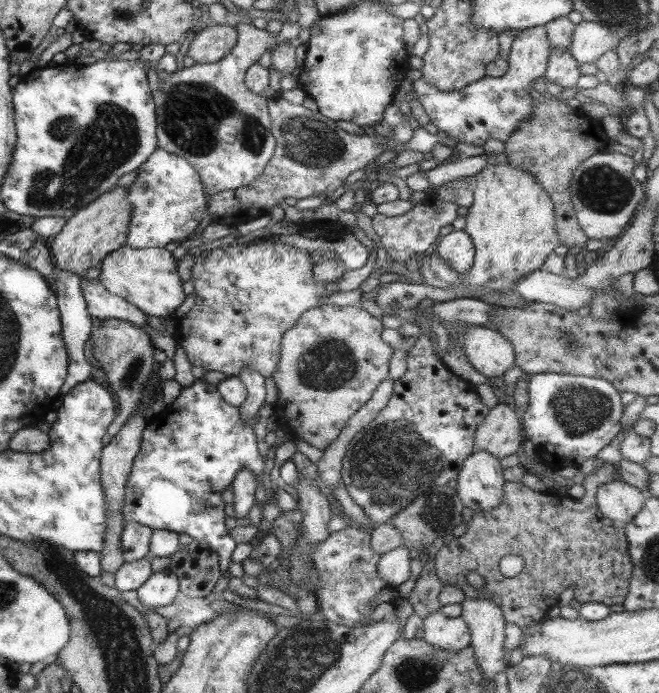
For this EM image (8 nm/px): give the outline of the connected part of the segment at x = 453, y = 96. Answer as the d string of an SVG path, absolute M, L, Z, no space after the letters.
M543 26L517 30L508 61L509 67L504 76L484 76L454 92L442 92L422 79L413 81L414 90L420 104L430 117L430 128L457 142L482 146L490 138L507 142L518 125L533 116L534 99L530 96L531 84L544 76L551 55L551 44Z

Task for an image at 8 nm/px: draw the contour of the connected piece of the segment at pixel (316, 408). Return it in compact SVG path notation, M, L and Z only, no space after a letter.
M323 305L309 308L300 315L296 324L284 332L279 363L272 373L278 388L278 399L273 414L281 429L325 451L353 414L370 400L376 387L389 376L389 360L394 349L382 340L382 321L362 309L361 305Z

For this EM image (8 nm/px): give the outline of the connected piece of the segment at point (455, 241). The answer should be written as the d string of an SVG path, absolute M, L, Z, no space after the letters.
M456 230L448 236L441 237L436 243L435 251L459 274L468 273L475 260L472 238L464 230Z

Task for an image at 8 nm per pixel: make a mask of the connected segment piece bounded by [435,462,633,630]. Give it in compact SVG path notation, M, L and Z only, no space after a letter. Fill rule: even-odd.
M604 463L596 473L586 475L584 478L585 494L572 492L560 495L554 492L539 492L524 486L521 482L505 482L502 500L493 509L476 511L468 523L467 531L460 537L455 537L450 543L444 544L435 555L435 568L438 578L444 586L456 586L462 589L466 599L482 598L497 604L503 612L507 623L516 624L526 630L529 624L548 616L548 611L557 606L560 594L566 588L574 588L574 598L580 604L604 603L609 607L625 602L629 593L633 564L628 552L628 541L624 526L602 524L596 515L599 510L597 503L597 490L599 486L619 480L620 476L616 464ZM526 490L534 492L530 494L536 504L526 504ZM506 555L521 556L524 559L523 571L514 578L508 580L499 571L499 560ZM468 572L477 572L487 582L484 589L472 587L466 580Z

